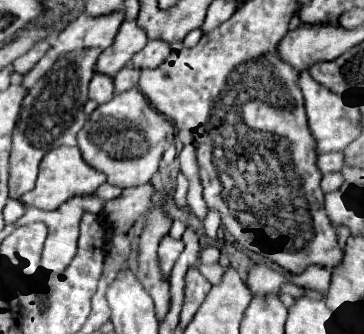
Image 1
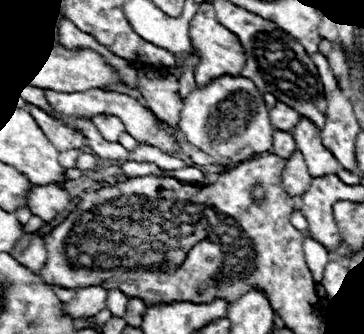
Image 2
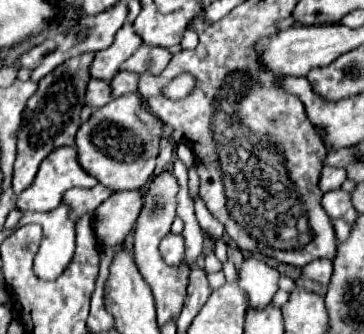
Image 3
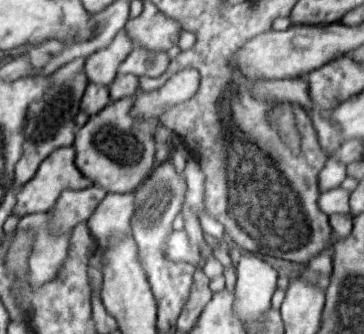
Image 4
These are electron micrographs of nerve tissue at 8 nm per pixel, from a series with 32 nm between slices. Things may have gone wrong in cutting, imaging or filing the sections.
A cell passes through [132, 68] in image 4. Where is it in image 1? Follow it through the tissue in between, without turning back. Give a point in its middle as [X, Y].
[156, 52]

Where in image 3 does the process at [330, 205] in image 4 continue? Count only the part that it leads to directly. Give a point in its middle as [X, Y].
[338, 205]

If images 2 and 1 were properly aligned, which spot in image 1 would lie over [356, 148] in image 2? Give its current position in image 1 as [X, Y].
[103, 11]

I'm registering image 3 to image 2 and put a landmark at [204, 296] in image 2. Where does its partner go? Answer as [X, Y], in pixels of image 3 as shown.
[295, 100]

